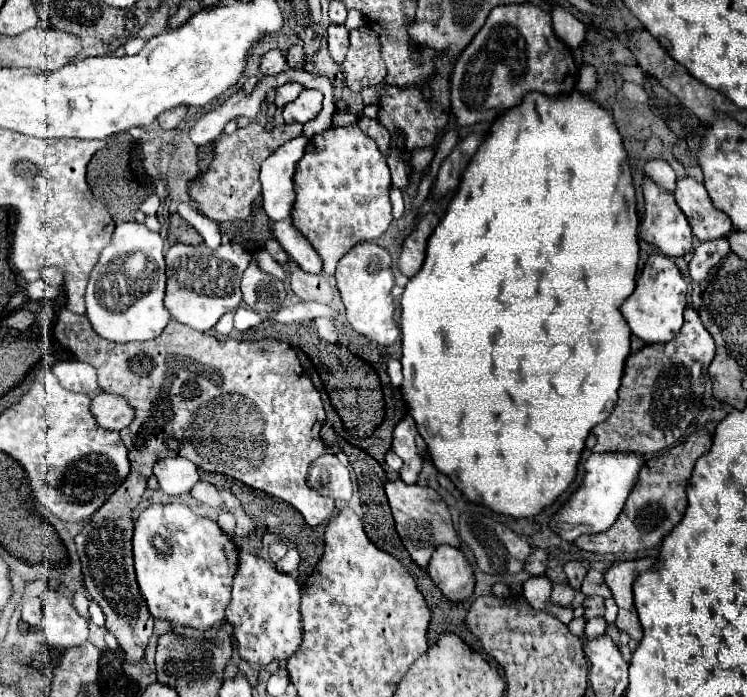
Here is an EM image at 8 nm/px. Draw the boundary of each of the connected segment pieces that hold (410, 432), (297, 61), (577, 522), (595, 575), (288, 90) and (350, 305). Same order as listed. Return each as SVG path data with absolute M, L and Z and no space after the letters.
M405 416L397 426L395 426L395 432L393 432L393 452L397 456L403 458L403 468L399 470L399 476L403 482L407 484L413 484L419 470L421 470L421 464L423 464L423 458L419 456L417 452L417 444L415 444L415 436L417 436L417 428L415 428L415 420L411 416Z
M291 46L289 50L287 50L287 64L291 66L291 68L303 68L303 58L305 58L305 52L303 52L303 48L301 46Z
M601 452L591 454L585 462L585 478L579 490L569 498L569 502L553 516L551 528L563 538L573 542L581 534L595 534L605 532L613 526L623 504L637 482L637 474L645 456L637 456L635 452Z
M589 570L585 580L583 580L583 586L581 586L581 592L585 596L593 596L593 594L599 594L603 598L611 598L611 592L609 592L609 586L605 584L605 578L601 572L597 570Z
M289 82L289 84L279 86L279 88L275 90L275 106L277 106L277 108L283 108L285 104L293 102L293 100L301 94L301 90L303 90L303 86L297 84L297 82Z
M361 242L353 246L337 264L337 288L345 304L345 316L351 328L365 338L377 342L379 346L391 346L399 338L399 326L393 320L393 296L391 288L395 286L395 276L391 270L391 254L387 248L375 242Z

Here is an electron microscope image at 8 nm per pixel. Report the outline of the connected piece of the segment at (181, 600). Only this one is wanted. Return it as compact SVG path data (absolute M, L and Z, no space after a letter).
M153 504L135 520L133 558L141 594L149 614L155 620L165 620L195 630L209 630L215 622L225 620L225 608L231 600L233 576L237 574L239 552L231 538L209 518L191 512L183 504Z

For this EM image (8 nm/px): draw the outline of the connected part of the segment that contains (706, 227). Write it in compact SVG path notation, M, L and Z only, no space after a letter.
M693 178L677 180L675 200L689 220L693 236L701 240L725 238L731 232L731 220L717 208L713 208L711 198L703 184Z

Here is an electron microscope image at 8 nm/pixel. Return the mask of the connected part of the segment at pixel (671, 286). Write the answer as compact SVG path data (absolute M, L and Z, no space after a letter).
M653 252L641 270L635 292L623 302L621 312L631 332L639 336L645 344L653 344L653 342L669 342L679 334L685 306L687 306L687 282L681 278L677 264L673 262L673 258Z

